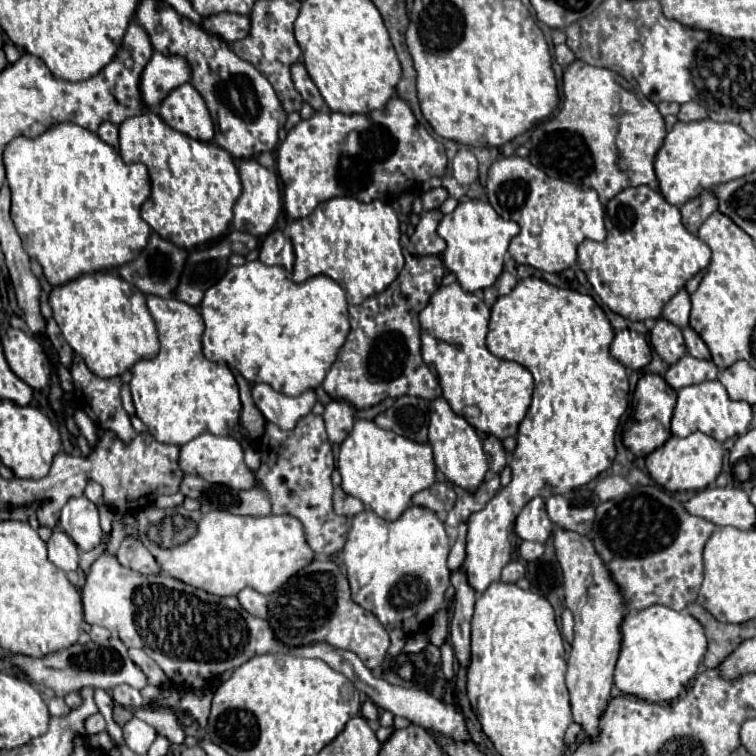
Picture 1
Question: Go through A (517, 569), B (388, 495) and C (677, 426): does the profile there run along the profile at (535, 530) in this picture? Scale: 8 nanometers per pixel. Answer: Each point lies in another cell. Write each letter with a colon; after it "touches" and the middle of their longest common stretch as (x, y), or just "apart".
A: apart
B: apart
C: apart

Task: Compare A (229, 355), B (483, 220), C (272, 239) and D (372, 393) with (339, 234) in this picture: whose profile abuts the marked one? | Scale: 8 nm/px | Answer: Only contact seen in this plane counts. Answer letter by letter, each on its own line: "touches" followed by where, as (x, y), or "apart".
A: touches (328, 277)
B: apart
C: touches (292, 249)
D: touches (387, 287)

